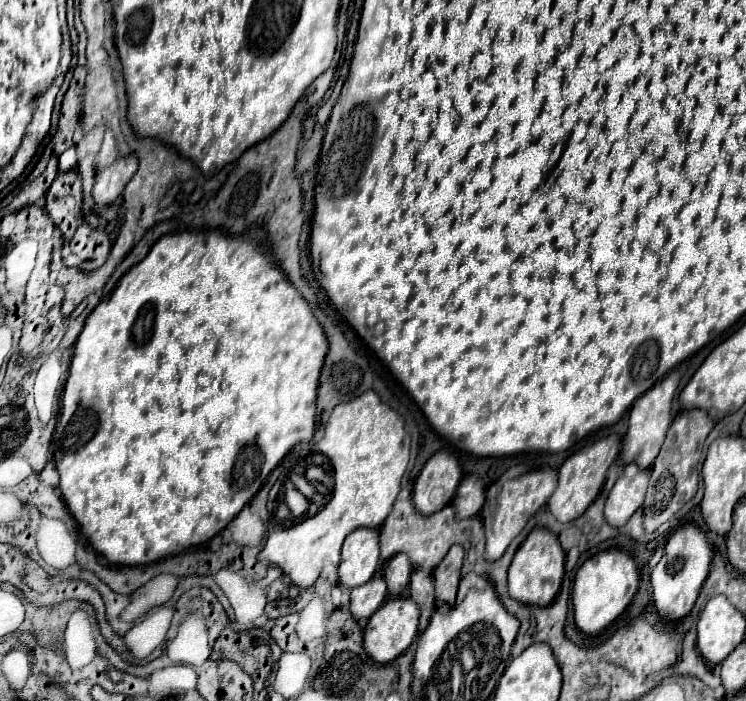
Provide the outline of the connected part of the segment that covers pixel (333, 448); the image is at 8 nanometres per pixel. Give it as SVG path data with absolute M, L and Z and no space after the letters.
M369 390L353 402L335 406L325 424L323 438L315 450L301 460L309 480L333 486L329 502L315 514L291 528L269 528L269 538L259 552L259 562L281 568L281 572L301 590L311 588L327 566L337 568L341 562L343 540L355 528L379 528L391 514L399 494L401 476L409 462L409 434L401 416Z

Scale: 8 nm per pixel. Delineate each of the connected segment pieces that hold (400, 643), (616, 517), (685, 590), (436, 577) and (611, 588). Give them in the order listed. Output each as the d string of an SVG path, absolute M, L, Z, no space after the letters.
M395 598L387 600L367 622L365 628L365 652L375 660L375 664L389 664L397 656L401 656L417 636L417 620L419 608L411 598Z
M627 464L615 482L605 502L605 520L613 528L621 528L643 506L649 486L649 470L639 470L637 464Z
M693 524L681 526L669 536L667 546L665 546L665 556L651 572L651 594L653 594L653 602L661 618L681 620L693 610L699 590L709 574L711 558L713 558L713 550L705 534L697 526Z
M459 544L451 546L447 556L441 560L441 564L433 572L433 582L435 582L435 596L437 602L455 604L455 594L457 594L457 584L461 580L461 564L463 564L463 548Z
M611 548L595 554L593 558L587 558L583 566L577 570L573 582L573 606L575 606L577 628L587 636L599 636L625 612L637 588L639 588L637 564L627 552Z

